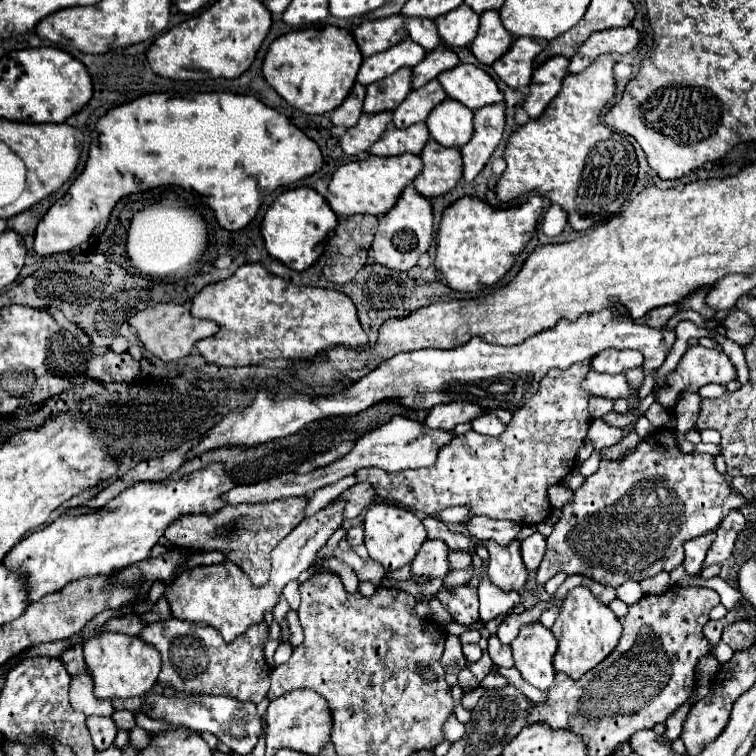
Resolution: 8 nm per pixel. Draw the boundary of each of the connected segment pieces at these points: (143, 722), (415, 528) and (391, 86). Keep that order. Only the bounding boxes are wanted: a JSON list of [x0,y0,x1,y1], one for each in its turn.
[[134,712,168,732],[364,502,426,572],[364,68,412,114]]

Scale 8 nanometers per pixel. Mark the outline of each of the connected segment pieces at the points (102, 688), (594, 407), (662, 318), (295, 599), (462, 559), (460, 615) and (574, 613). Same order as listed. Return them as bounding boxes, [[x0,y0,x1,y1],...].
[[82,632,160,700],[588,398,614,418],[638,304,678,328],[284,580,300,610],[448,550,472,570],[436,584,478,626],[552,586,622,680]]

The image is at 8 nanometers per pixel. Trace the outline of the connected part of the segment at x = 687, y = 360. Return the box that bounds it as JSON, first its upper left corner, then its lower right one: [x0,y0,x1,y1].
[658,346,736,410]

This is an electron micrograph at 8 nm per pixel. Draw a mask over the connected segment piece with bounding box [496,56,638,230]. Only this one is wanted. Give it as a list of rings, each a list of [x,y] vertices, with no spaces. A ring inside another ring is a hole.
[[[600,56],[584,72],[568,74],[564,78],[560,94],[550,102],[546,112],[540,118],[520,126],[510,136],[504,150],[504,160],[508,168],[496,184],[496,196],[500,200],[510,202],[526,192],[536,192],[542,198],[548,198],[552,204],[562,206],[568,212],[568,222],[574,230],[588,230],[592,226],[608,222],[614,214],[618,214],[618,210],[624,206],[634,188],[638,162],[634,146],[628,142],[628,138],[612,132],[600,122],[602,110],[608,108],[608,104],[616,96],[616,82],[612,74],[614,64],[616,64],[614,56]]]

